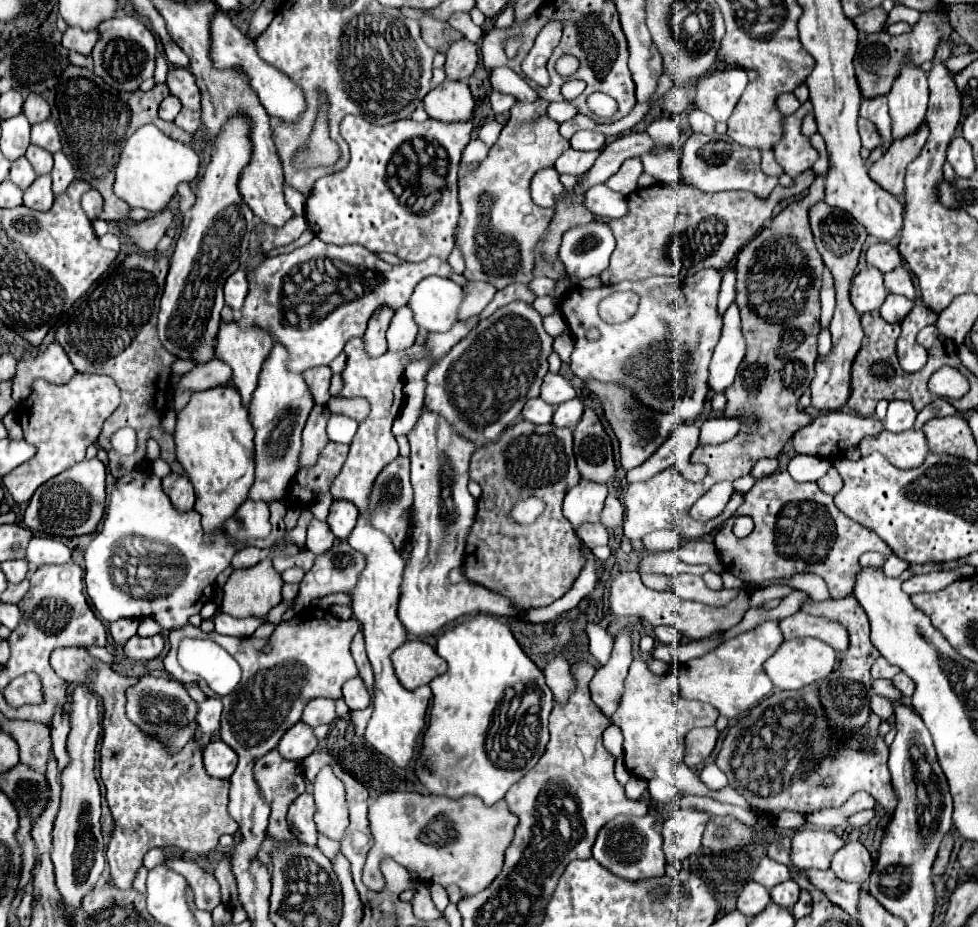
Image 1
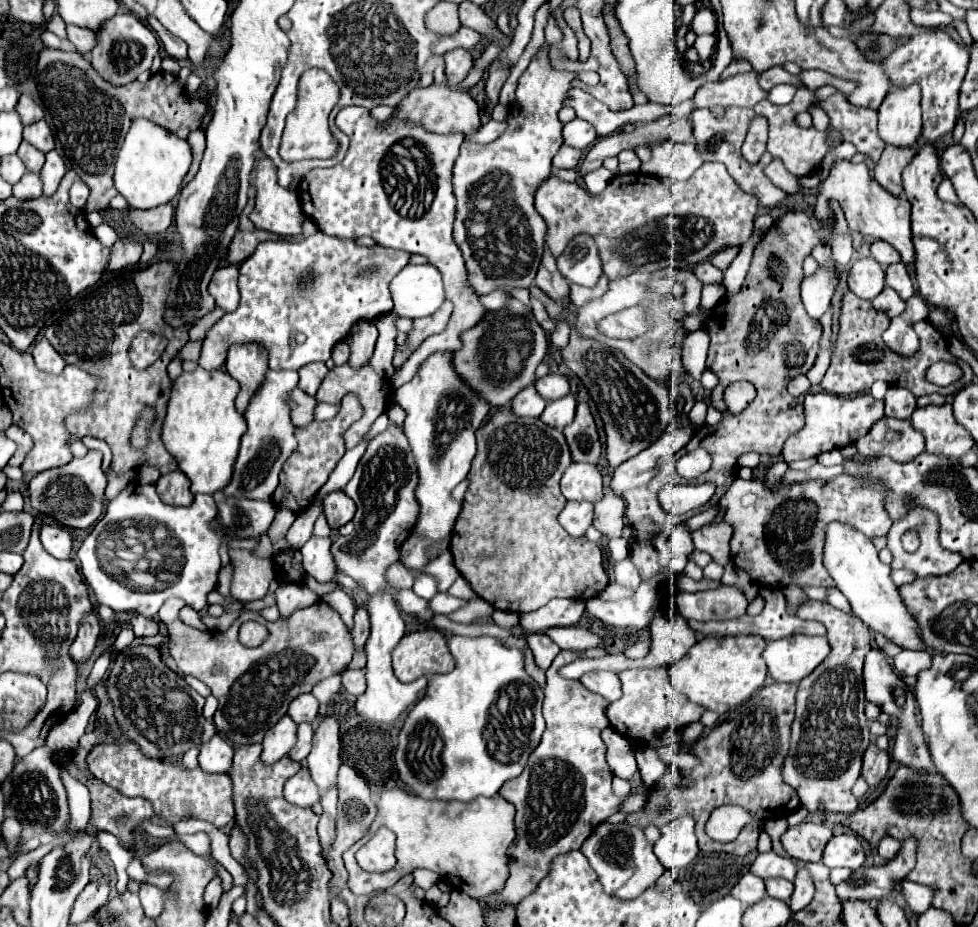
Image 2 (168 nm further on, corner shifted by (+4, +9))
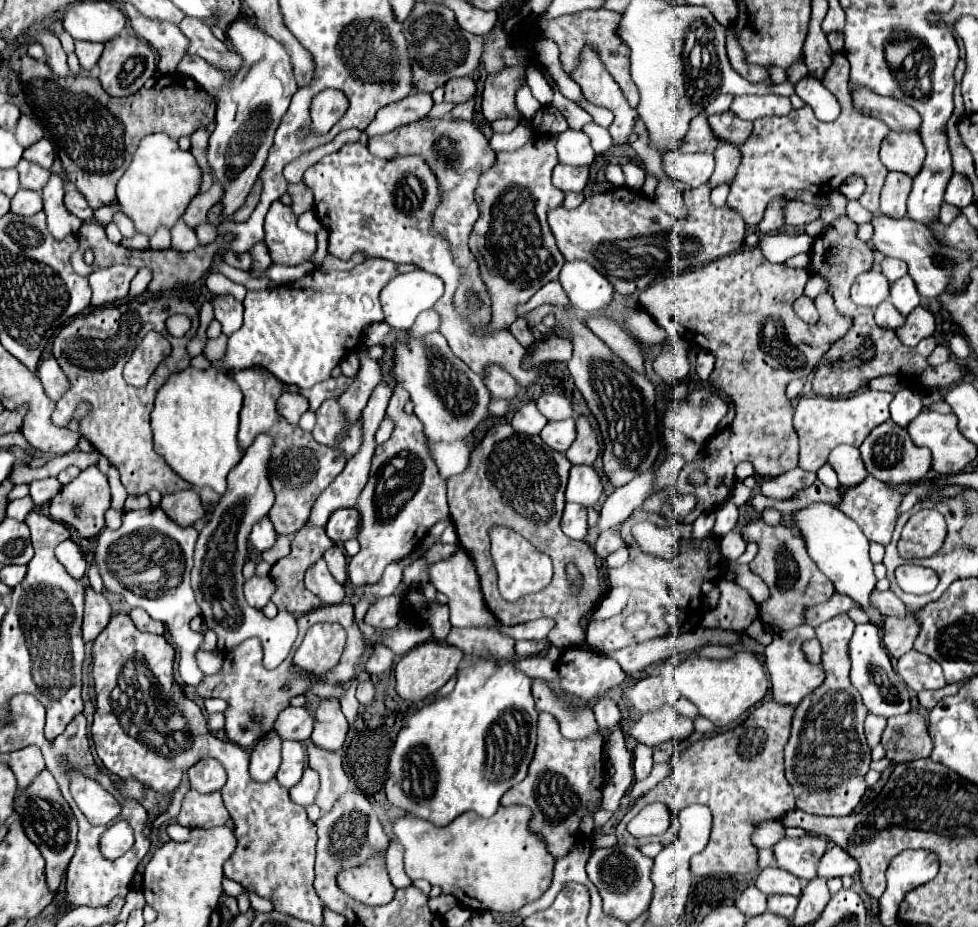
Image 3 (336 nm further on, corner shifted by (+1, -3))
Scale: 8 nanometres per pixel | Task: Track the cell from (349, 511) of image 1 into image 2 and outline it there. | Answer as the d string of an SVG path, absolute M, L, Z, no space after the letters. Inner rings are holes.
M332 492L324 498L324 514L328 518L328 526L338 530L354 518L356 504L344 492Z

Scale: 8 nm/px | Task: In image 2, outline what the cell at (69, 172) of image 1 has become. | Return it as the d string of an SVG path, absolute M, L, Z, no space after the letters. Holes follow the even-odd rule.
M48 152L46 154L46 164L40 170L40 178L44 182L44 196L50 196L58 190L62 178L66 174L66 165L64 159L56 152Z

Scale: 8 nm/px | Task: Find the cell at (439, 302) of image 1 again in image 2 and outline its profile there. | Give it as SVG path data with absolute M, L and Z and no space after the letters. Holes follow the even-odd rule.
M408 264L390 282L394 312L404 318L424 318L434 314L444 302L444 284L432 264Z

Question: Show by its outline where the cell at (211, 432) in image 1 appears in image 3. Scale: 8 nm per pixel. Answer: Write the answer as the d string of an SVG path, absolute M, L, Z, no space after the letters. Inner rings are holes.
M189 366L169 376L167 384L157 392L151 412L155 452L195 488L211 486L217 494L223 494L227 474L243 456L237 446L241 402L243 394L237 382L225 372L213 372L213 366L207 370Z

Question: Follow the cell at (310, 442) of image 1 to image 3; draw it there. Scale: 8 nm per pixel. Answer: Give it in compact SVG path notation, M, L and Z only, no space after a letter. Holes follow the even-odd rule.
M283 392L277 398L277 412L289 422L289 424L297 424L301 414L307 412L309 404L307 398L301 394L291 394L291 392Z

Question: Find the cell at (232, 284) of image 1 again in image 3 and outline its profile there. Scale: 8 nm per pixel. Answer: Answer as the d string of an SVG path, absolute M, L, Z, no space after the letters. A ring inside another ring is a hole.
M215 296L215 318L223 326L223 334L233 334L243 324L243 304L229 296Z

